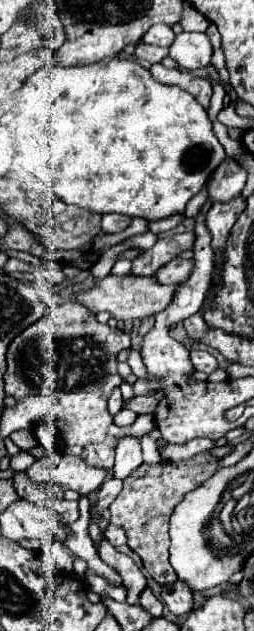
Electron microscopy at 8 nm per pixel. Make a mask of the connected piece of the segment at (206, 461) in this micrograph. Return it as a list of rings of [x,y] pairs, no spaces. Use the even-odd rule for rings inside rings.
[[[198,453],[182,463],[142,463],[130,477],[124,479],[124,489],[110,505],[110,523],[126,531],[128,547],[140,555],[144,569],[154,577],[154,581],[174,583],[176,573],[168,561],[168,519],[174,507],[184,499],[184,495],[210,479],[216,469],[216,457],[212,457],[210,453]]]

